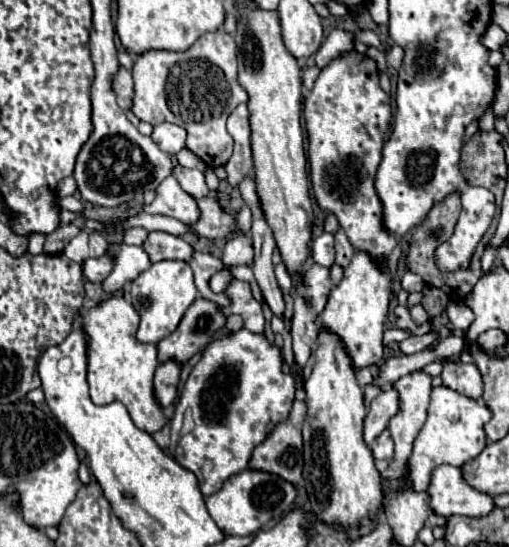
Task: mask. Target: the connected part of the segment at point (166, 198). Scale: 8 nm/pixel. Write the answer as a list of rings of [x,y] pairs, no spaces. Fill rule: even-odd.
[[[174,176],[164,178],[164,182],[156,188],[156,200],[150,206],[144,206],[144,212],[172,216],[184,224],[198,222],[200,218],[200,208],[196,204],[196,198],[184,192]]]

